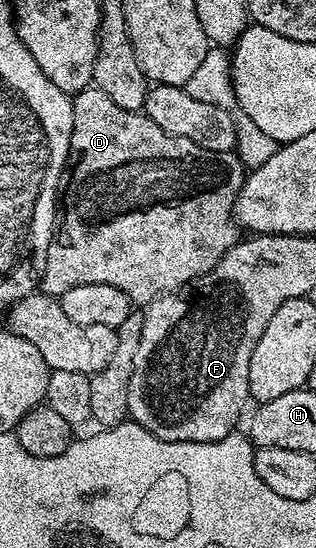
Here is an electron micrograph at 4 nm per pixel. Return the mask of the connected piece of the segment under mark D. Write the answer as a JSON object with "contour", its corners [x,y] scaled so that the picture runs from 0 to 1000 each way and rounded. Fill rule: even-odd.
{"contour":[[[304,161],[256,164],[247,172],[228,173],[228,181],[231,232],[225,234],[212,303],[237,303],[231,361],[225,361],[225,372],[187,372],[187,403],[174,412],[171,438],[149,453],[149,474],[142,476],[142,493],[130,500],[127,527],[146,536],[190,540],[199,533],[225,533],[225,526],[250,526],[250,518],[351,518],[392,533],[411,553],[468,555],[497,544],[513,544],[522,536],[551,536],[570,522],[589,522],[604,511],[617,511],[652,500],[668,489],[680,489],[680,482],[693,482],[693,474],[706,474],[715,460],[756,438],[756,427],[750,427],[756,414],[744,396],[750,352],[769,343],[782,308],[747,279],[737,274],[680,277],[668,270],[642,270],[630,263],[617,263],[617,255],[592,255],[579,248],[541,248],[528,241],[516,241],[516,234],[503,234],[503,226],[491,226],[491,219],[478,219],[453,204],[377,197],[377,190],[364,190],[364,182],[351,182],[323,164]],[[250,350],[294,350],[288,354],[294,369],[269,369],[288,376],[263,376],[269,391],[275,391],[275,398],[263,398],[263,405],[244,398],[250,383],[237,376],[237,372],[256,372]]]}

